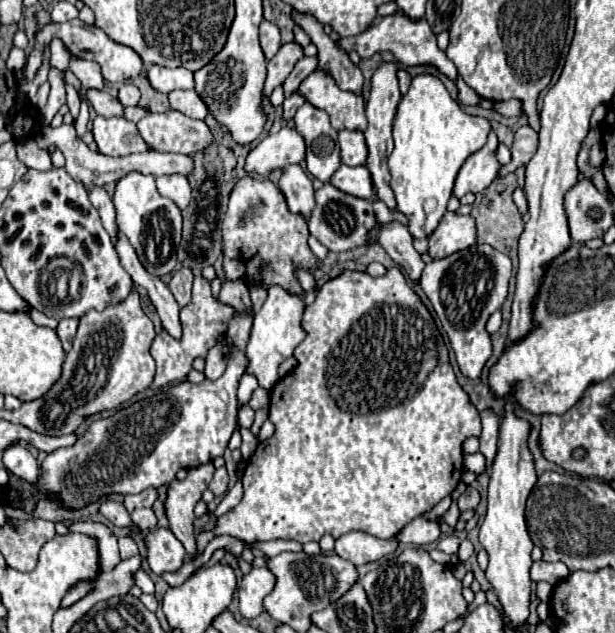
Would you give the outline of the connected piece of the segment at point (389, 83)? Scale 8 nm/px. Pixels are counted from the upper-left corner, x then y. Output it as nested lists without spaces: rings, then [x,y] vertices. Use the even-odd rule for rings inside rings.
[[[389,61],[389,63],[381,63],[371,79],[371,95],[367,99],[365,105],[365,113],[369,119],[369,127],[365,131],[365,139],[367,139],[367,147],[369,147],[369,157],[367,157],[367,169],[371,171],[373,177],[373,185],[377,189],[377,195],[381,197],[381,201],[387,203],[389,209],[395,207],[395,199],[393,199],[393,191],[389,187],[389,169],[387,169],[387,157],[393,151],[393,137],[391,137],[391,125],[397,113],[397,105],[401,101],[401,93],[399,93],[399,83],[397,83],[397,71],[399,71],[399,63],[397,61]]]

